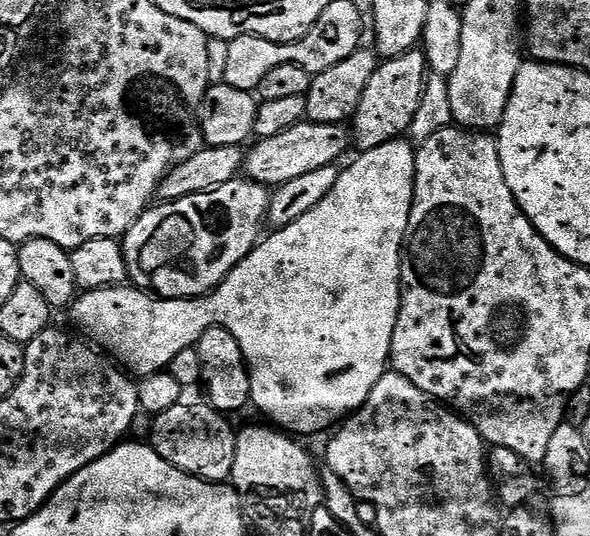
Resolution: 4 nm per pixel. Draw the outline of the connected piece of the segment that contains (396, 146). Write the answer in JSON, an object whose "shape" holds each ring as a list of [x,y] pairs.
{"shape":[[[400,136],[389,138],[388,142],[378,144],[376,148],[370,148],[369,150],[357,153],[357,158],[348,167],[345,168],[344,166],[339,171],[337,183],[334,184],[333,190],[316,207],[310,208],[308,212],[294,220],[288,226],[279,227],[275,232],[272,232],[276,234],[270,235],[268,239],[265,237],[259,245],[253,248],[224,277],[224,281],[215,290],[194,298],[161,298],[151,292],[133,288],[128,284],[102,286],[83,291],[73,301],[70,307],[73,320],[85,330],[83,333],[97,347],[105,346],[105,348],[100,348],[107,351],[125,371],[131,372],[136,376],[147,376],[167,371],[174,358],[182,353],[182,351],[195,347],[199,343],[200,337],[211,326],[224,326],[240,341],[244,360],[248,363],[248,373],[252,376],[251,405],[253,407],[256,405],[262,413],[276,418],[275,425],[277,427],[283,428],[285,431],[291,432],[296,436],[304,436],[300,434],[316,434],[319,430],[326,429],[331,424],[332,417],[335,414],[344,416],[349,412],[359,410],[370,396],[374,384],[378,384],[378,380],[390,366],[392,337],[394,336],[396,321],[400,315],[400,295],[402,293],[400,284],[400,255],[404,248],[404,239],[408,233],[408,221],[410,220],[410,212],[412,211],[414,184],[416,183],[416,150],[411,141],[408,141],[409,143],[404,141],[408,140]]]}

